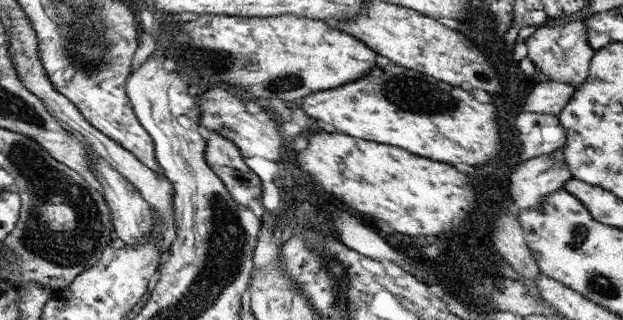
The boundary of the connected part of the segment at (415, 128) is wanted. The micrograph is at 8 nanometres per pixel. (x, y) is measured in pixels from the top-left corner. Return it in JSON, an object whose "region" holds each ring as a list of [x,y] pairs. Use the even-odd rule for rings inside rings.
{"region":[[[378,57],[377,66],[374,66],[365,77],[345,83],[344,86],[315,91],[295,103],[310,117],[322,119],[346,135],[370,139],[376,143],[406,147],[408,151],[414,151],[416,155],[430,155],[430,159],[438,159],[442,163],[484,165],[504,149],[504,141],[500,141],[502,139],[500,121],[498,121],[498,113],[494,105],[480,103],[460,86],[448,85],[445,81],[434,79],[434,76],[402,67],[401,64],[390,61],[387,57]]]}

